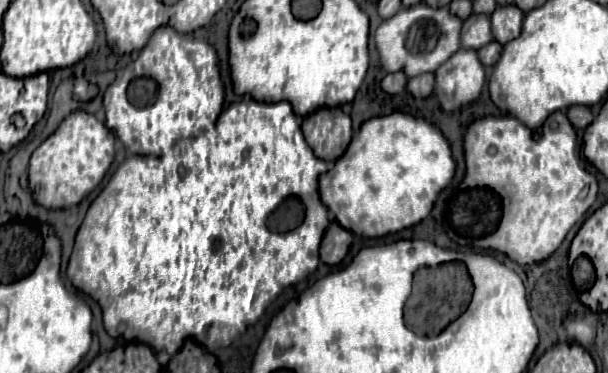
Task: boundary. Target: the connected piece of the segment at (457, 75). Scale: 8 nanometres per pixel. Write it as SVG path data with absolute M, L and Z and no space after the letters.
M459 50L437 72L437 96L445 112L453 112L479 98L485 70L475 50Z

